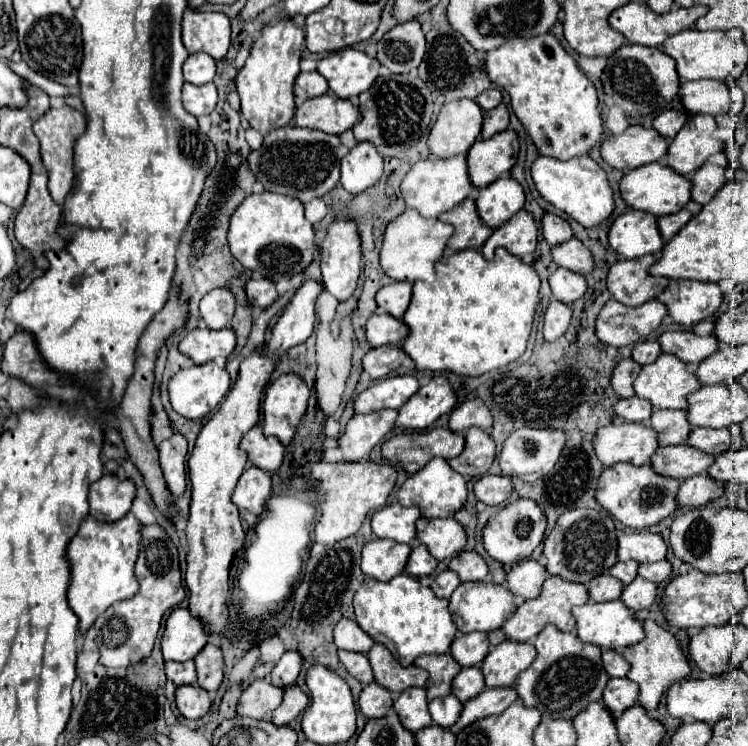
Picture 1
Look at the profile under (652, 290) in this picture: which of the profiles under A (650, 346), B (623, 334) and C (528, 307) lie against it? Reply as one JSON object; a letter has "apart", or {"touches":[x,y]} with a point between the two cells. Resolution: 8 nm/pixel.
{"A":"apart","B":{"touches":[632,305]},"C":"apart"}

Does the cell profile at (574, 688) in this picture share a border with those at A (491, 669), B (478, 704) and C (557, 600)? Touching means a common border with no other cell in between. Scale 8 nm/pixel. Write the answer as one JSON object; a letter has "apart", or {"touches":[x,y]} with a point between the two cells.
{"A":{"touches":[526,667]},"B":{"touches":[515,691]},"C":{"touches":[555,627]}}

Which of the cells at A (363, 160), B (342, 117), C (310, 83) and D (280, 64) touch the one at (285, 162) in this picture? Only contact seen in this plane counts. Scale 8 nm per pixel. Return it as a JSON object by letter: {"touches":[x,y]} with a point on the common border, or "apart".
{"A":{"touches":[340,167]},"B":{"touches":[316,129]},"C":"apart","D":{"touches":[276,128]}}

